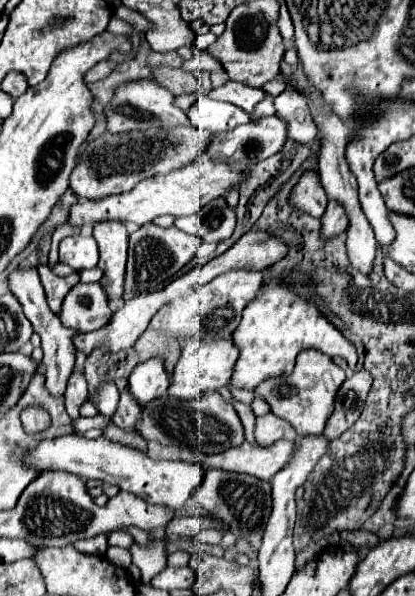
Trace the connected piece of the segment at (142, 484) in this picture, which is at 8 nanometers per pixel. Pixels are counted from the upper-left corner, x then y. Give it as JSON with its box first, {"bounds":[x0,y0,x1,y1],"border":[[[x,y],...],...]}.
{"bounds":[29,435,203,509],"border":[[[65,435],[49,441],[41,441],[37,449],[29,453],[29,463],[37,465],[41,469],[59,469],[67,473],[75,473],[85,479],[99,479],[107,485],[115,485],[121,491],[149,497],[153,505],[169,505],[173,509],[183,507],[193,489],[201,485],[203,481],[203,467],[197,463],[185,463],[185,461],[165,461],[165,459],[151,459],[147,453],[113,443],[105,437],[99,437],[97,441],[85,439],[83,435]]]}

